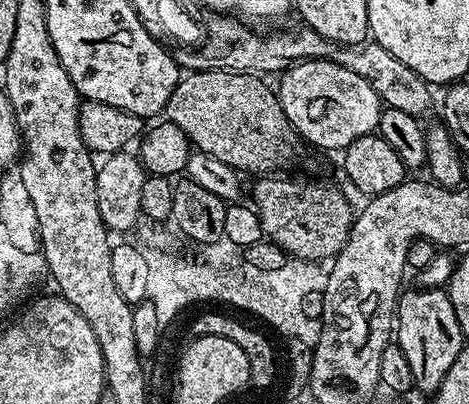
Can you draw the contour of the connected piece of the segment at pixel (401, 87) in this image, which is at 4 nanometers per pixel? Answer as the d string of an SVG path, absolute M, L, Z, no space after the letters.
M220 18L217 20L220 21L209 32L207 29L199 47L195 50L181 51L184 52L182 54L179 53L179 63L185 69L193 72L226 70L227 72L251 72L253 74L268 74L264 72L280 74L302 60L329 60L338 66L346 66L346 70L354 70L354 74L358 74L358 78L366 78L366 82L370 82L370 86L374 86L374 90L380 95L381 101L389 108L402 110L402 114L410 114L420 118L423 117L423 112L432 104L433 89L427 82L418 74L414 74L414 70L410 70L410 66L398 62L398 58L394 58L394 54L390 54L390 50L382 50L382 46L378 46L375 40L371 38L357 44L339 44L330 38L322 38L322 34L318 34L313 28L307 26L292 28L289 32L276 32L273 36L255 36L252 33L255 31L249 30L243 23L237 22L235 19Z

